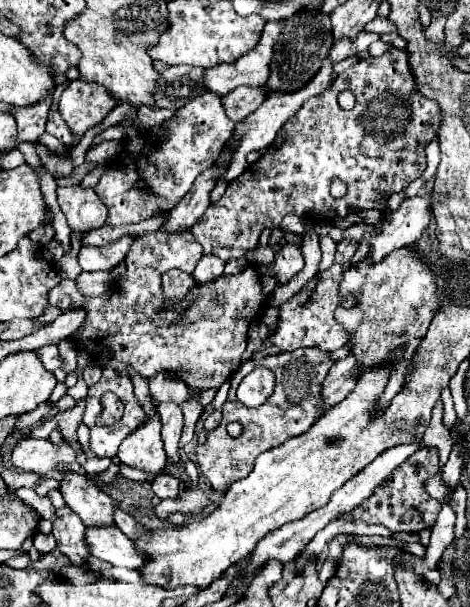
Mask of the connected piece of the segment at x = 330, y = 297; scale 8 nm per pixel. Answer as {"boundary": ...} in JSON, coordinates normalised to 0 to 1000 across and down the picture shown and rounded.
{"boundary":[[[732,394],[728,400],[719,400],[715,427],[706,440],[664,456],[621,493],[613,493],[596,506],[591,532],[570,555],[579,568],[587,568],[600,578],[626,578],[634,572],[677,572],[685,578],[715,578],[732,568],[732,562],[740,562],[740,555],[732,555],[732,542],[715,535],[711,512],[715,512],[715,502],[757,502],[757,489],[749,489],[749,496],[732,496],[732,489],[723,493],[719,486],[719,473],[723,473],[728,450],[732,450],[732,433],[749,427],[757,410],[762,410],[757,397]]]}

